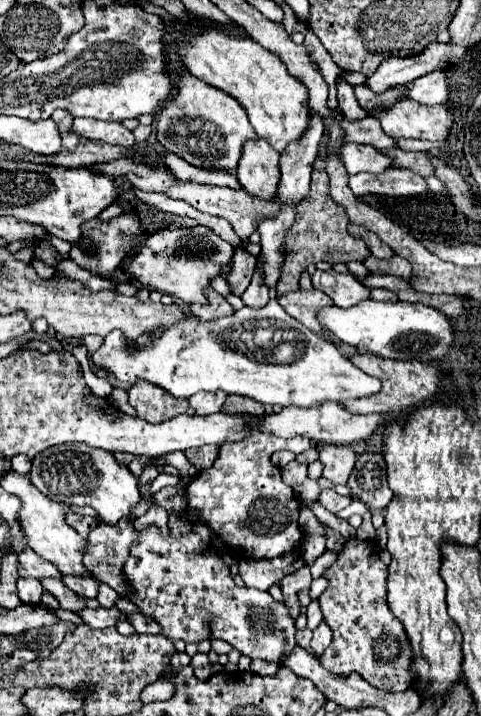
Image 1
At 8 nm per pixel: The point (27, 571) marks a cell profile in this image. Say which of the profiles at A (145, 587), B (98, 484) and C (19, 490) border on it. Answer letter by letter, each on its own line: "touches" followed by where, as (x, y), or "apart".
A: apart
B: apart
C: touches (46, 559)

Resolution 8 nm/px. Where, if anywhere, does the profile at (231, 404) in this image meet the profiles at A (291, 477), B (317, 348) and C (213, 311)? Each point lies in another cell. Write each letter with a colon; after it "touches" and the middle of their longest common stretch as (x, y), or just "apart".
A: apart
B: touches (247, 397)
C: apart

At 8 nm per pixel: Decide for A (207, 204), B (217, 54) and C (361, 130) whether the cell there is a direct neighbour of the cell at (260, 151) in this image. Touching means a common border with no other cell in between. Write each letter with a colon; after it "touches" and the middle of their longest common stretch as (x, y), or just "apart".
A: touches (256, 197)
B: touches (269, 144)
C: apart

